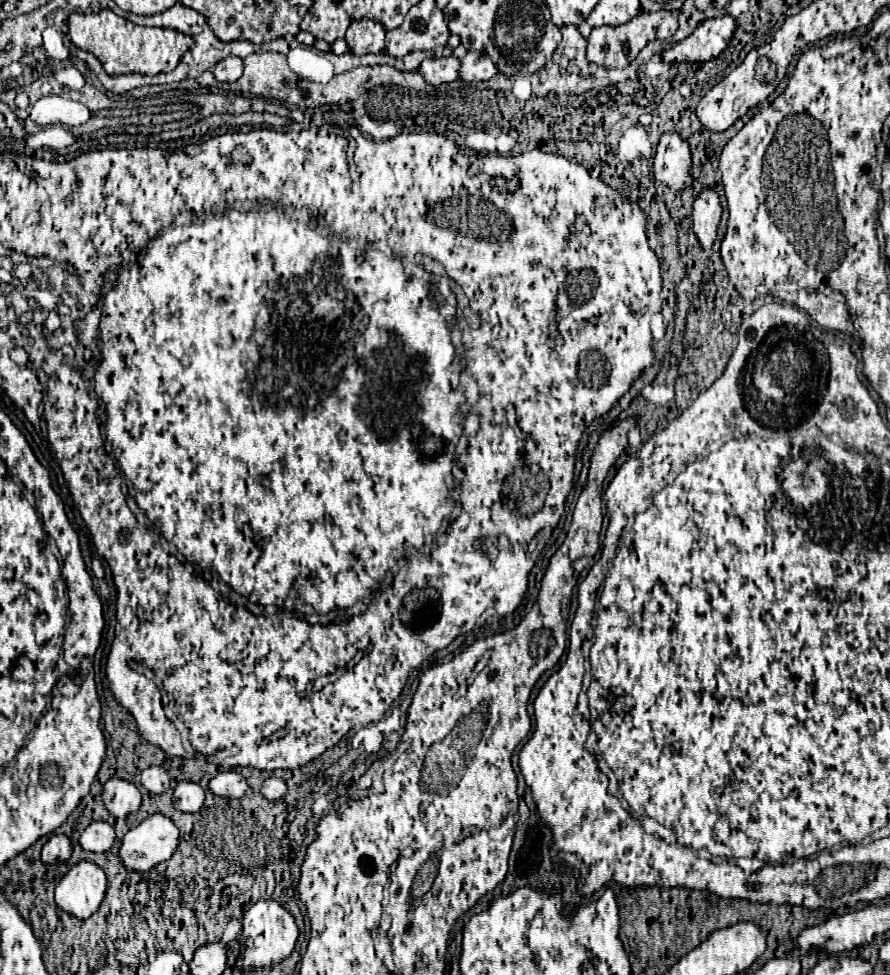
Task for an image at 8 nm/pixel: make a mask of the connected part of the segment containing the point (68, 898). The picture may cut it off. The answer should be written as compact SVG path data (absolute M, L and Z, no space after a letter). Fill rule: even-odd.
M82 860L72 866L56 886L56 906L80 920L90 918L104 900L106 874L94 862Z

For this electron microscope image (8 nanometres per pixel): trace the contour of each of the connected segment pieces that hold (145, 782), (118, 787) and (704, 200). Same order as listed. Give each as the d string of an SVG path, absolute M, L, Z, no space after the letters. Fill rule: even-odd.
M150 766L150 768L142 770L140 782L142 782L142 786L144 786L148 792L152 792L152 794L162 794L162 792L166 792L168 786L170 786L170 778L168 778L166 770L160 768L160 766Z
M110 778L104 782L102 786L102 802L106 806L106 810L110 812L110 816L114 818L124 818L132 812L136 812L142 804L142 796L140 790L120 778Z
M702 190L694 202L694 226L692 226L702 250L712 248L718 234L720 216L722 206L718 194L714 190Z

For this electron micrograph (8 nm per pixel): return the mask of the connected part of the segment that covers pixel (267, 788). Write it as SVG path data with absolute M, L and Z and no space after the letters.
M266 778L262 788L260 788L260 794L266 798L266 800L280 800L284 794L286 794L288 786L282 778Z

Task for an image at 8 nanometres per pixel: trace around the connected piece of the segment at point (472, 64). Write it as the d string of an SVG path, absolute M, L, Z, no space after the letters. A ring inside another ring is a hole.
M468 52L462 58L458 74L466 82L490 80L494 74L498 74L498 68L494 66L494 62L486 54L482 54L482 52Z

